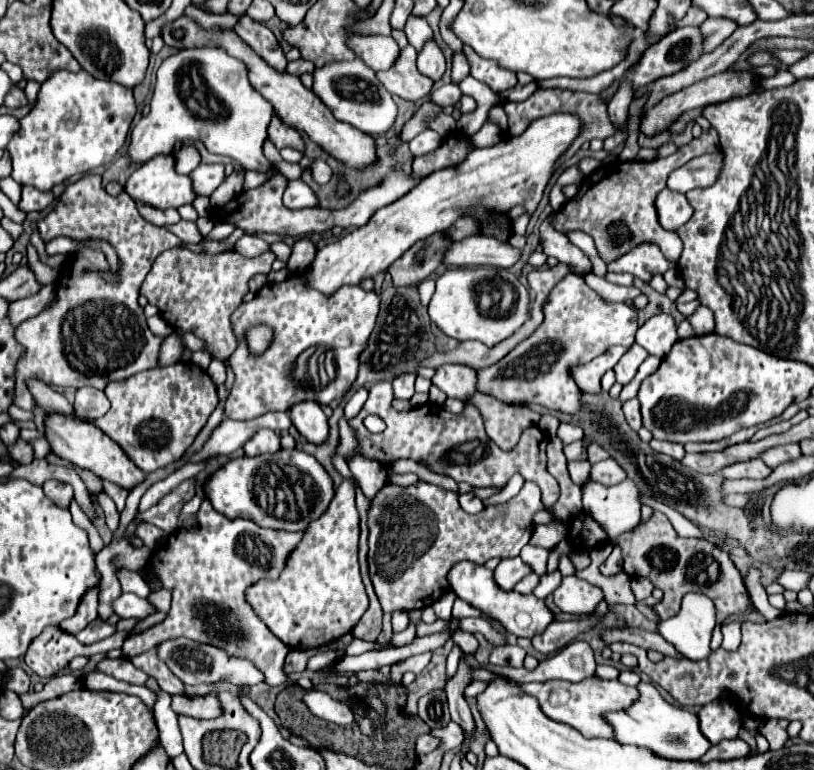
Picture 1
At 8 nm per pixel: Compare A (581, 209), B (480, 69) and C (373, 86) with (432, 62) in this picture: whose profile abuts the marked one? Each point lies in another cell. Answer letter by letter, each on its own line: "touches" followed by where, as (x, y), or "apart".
A: apart
B: apart
C: apart

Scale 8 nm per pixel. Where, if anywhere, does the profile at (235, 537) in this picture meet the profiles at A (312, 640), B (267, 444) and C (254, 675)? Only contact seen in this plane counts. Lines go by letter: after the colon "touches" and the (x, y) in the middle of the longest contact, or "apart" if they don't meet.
A: touches (271, 580)
B: apart
C: touches (217, 647)

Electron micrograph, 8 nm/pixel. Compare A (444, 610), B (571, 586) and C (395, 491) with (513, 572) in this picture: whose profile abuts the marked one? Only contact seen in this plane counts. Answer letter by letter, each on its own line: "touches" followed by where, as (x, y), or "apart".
A: apart
B: apart
C: touches (510, 557)

